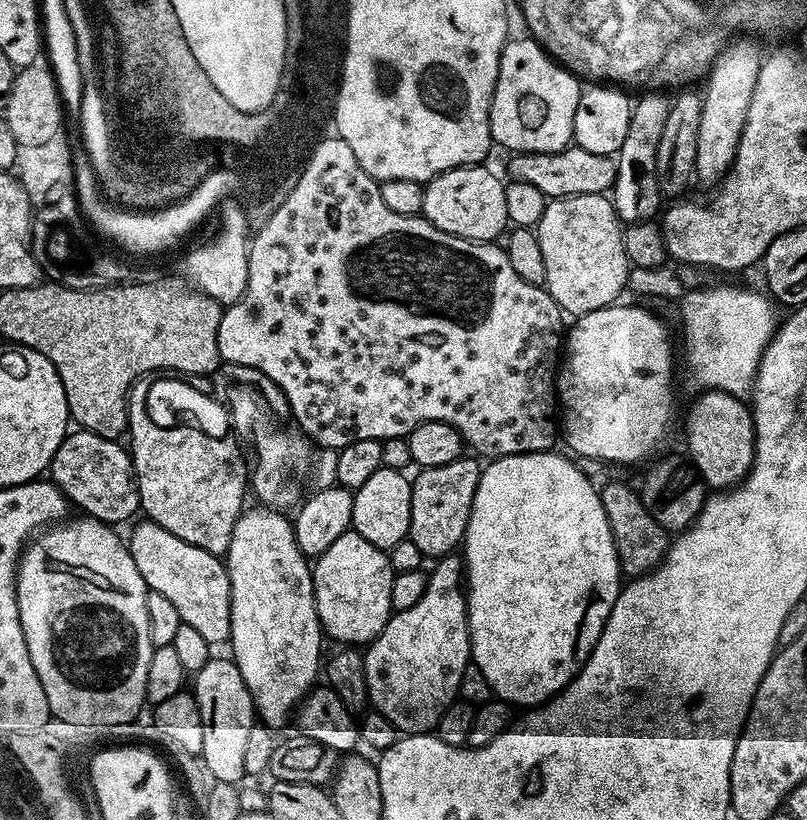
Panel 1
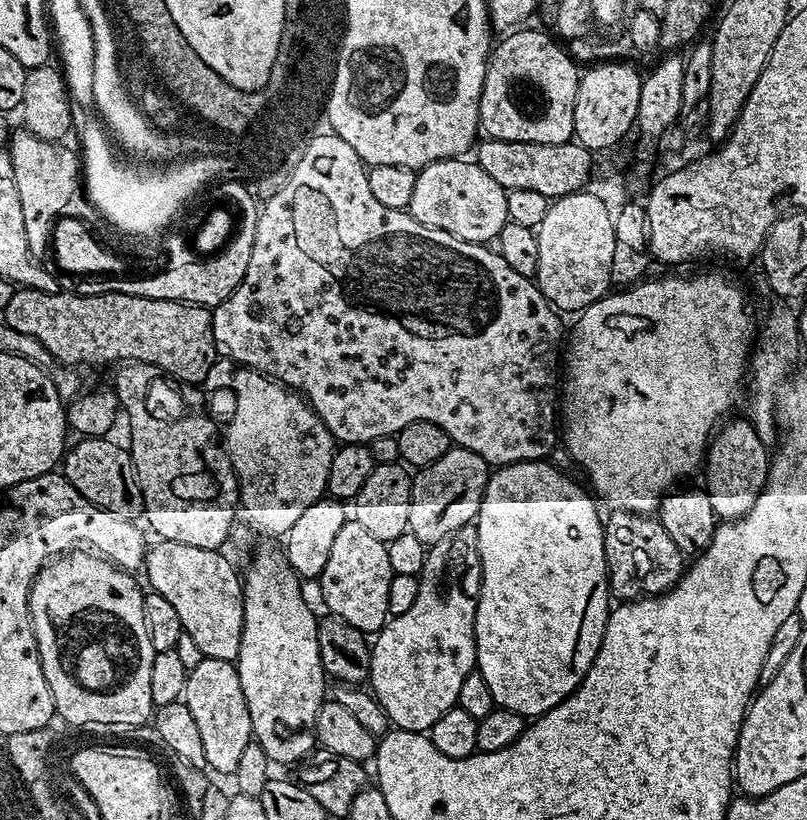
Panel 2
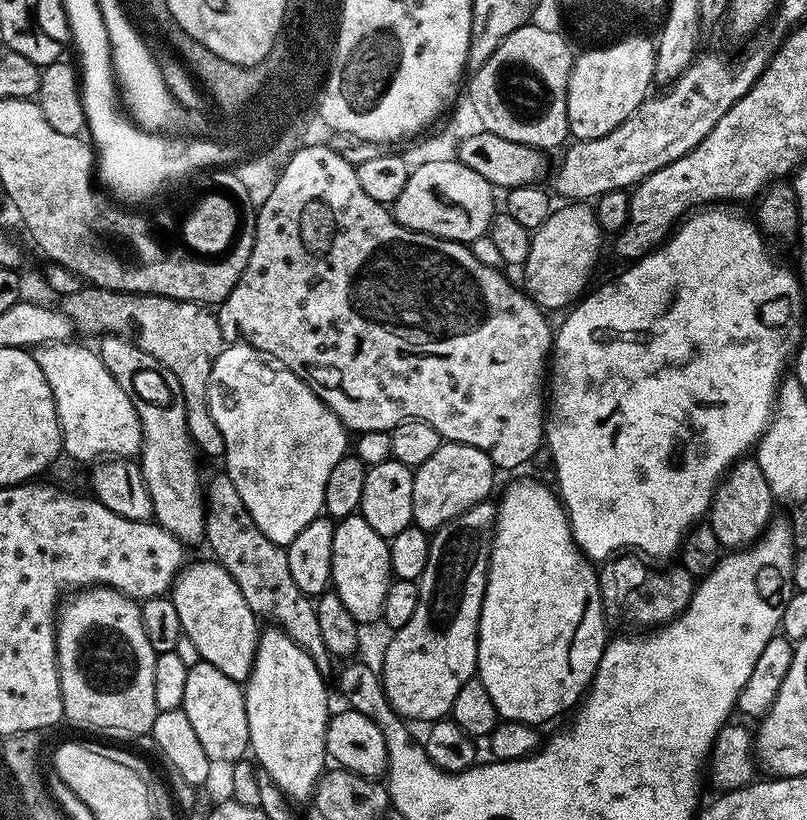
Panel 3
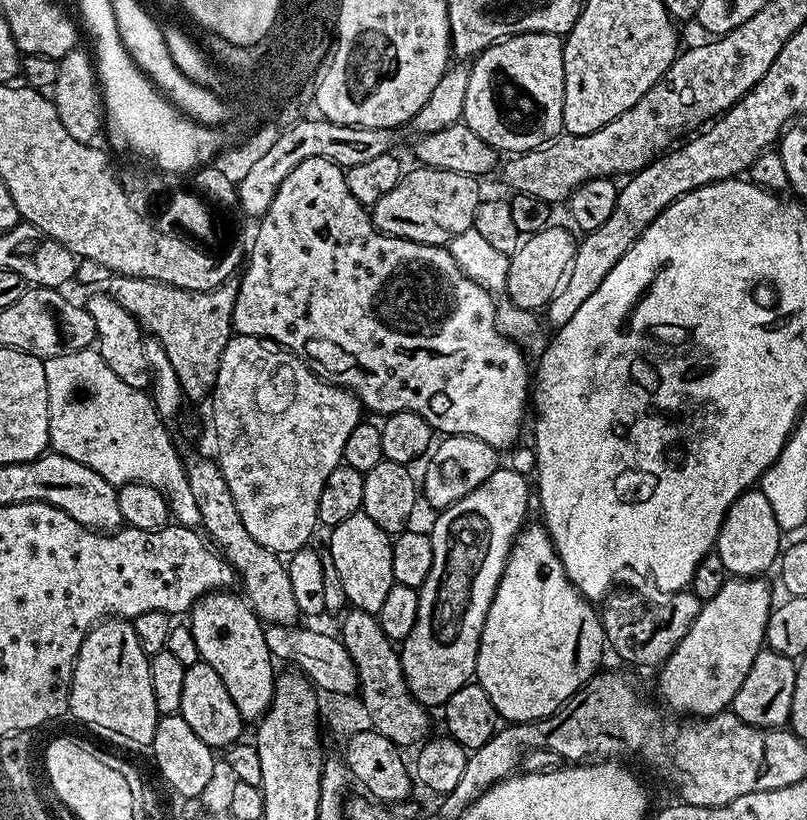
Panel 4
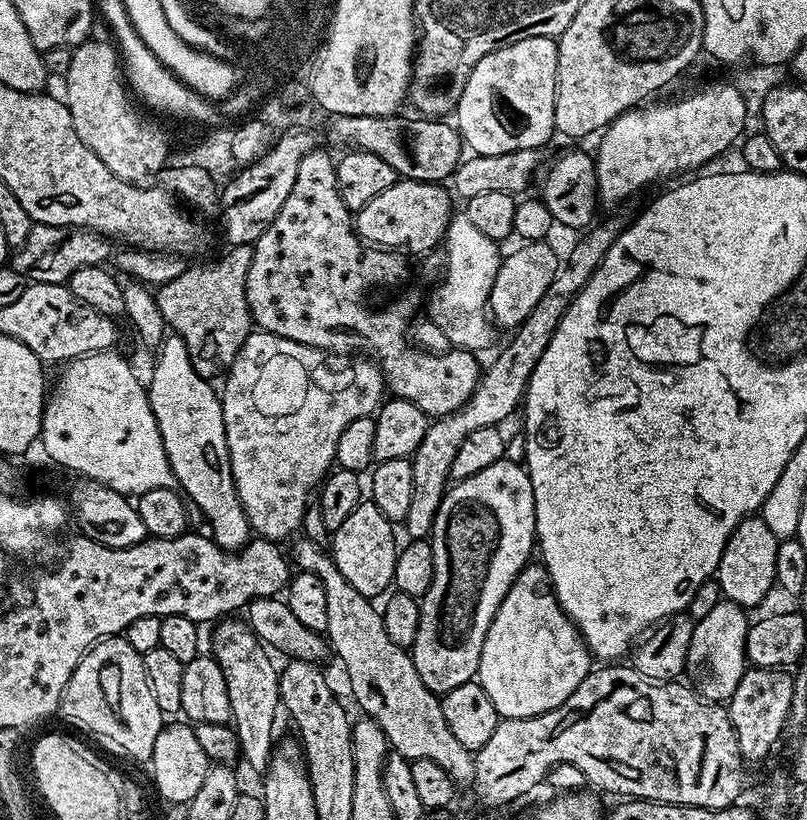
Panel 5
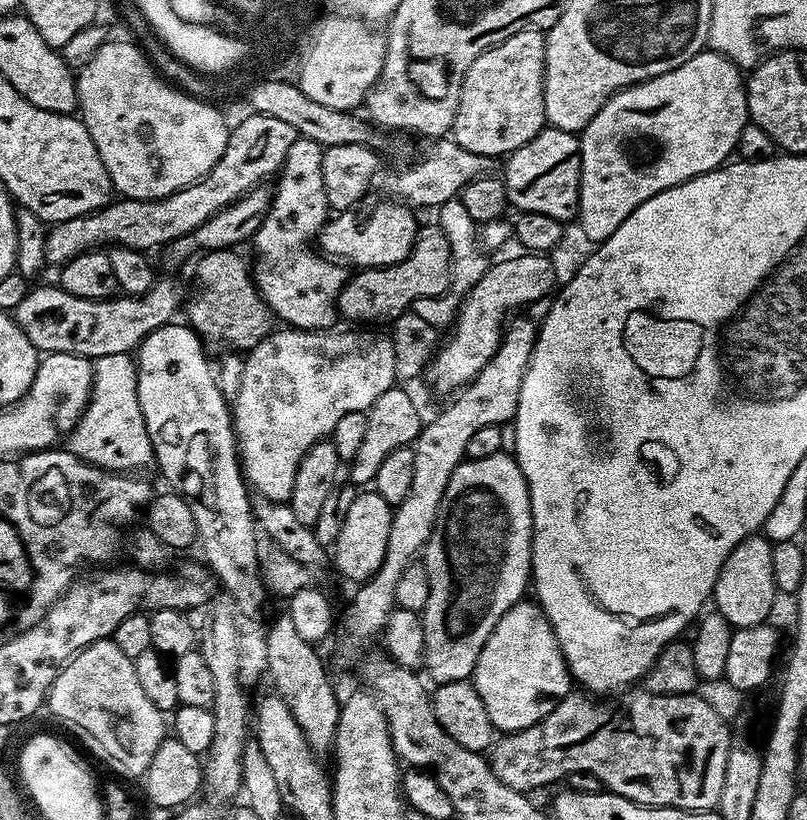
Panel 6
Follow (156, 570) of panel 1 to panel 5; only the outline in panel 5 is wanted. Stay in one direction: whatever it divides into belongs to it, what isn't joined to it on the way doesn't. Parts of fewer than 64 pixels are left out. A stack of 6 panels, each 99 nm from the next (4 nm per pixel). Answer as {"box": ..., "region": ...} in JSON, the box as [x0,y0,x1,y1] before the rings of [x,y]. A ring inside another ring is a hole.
{"box":[211,618,281,774],"region":[[[224,618],[215,625],[212,632],[211,655],[216,657],[218,666],[222,666],[222,674],[226,678],[226,694],[230,694],[230,710],[232,718],[231,727],[236,730],[236,741],[240,743],[240,756],[257,774],[267,771],[269,762],[272,760],[274,743],[272,744],[272,731],[276,728],[276,711],[281,711],[280,702],[280,673],[277,665],[272,665],[273,657],[269,649],[260,643],[260,640],[247,623],[240,618]]]}

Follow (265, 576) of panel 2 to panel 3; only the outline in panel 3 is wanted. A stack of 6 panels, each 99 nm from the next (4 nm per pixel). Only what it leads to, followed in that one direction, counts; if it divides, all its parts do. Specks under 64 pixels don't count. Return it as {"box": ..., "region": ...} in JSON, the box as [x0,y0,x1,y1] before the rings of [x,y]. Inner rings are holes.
{"box":[244,626,330,798],"region":[[[268,626],[261,631],[252,673],[248,676],[244,688],[246,718],[248,719],[248,742],[255,763],[263,772],[270,774],[273,782],[289,798],[297,798],[296,796],[311,797],[326,768],[324,765],[324,760],[326,761],[324,735],[330,719],[326,685],[328,685],[326,680],[318,672],[318,668],[314,666],[310,654],[295,644],[283,629],[277,626]]]}

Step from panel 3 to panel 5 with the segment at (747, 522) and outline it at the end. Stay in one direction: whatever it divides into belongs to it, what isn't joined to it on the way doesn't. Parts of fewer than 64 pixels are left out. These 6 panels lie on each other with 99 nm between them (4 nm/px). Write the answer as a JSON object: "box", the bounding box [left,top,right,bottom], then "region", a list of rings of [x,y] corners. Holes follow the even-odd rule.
{"box":[715,515,780,610],"region":[[[758,515],[745,516],[730,534],[724,547],[722,558],[716,567],[715,581],[720,586],[723,599],[737,604],[745,610],[752,610],[768,596],[768,591],[776,584],[774,558],[778,558],[780,541],[771,532],[770,526]]]}

